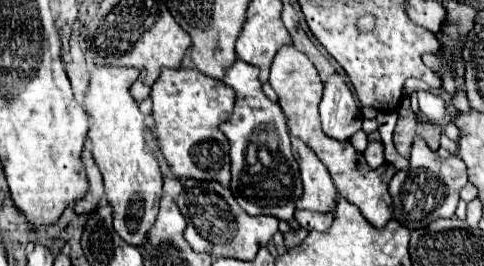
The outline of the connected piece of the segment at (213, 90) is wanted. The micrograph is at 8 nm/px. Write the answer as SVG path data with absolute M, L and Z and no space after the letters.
M163 69L151 89L153 99L153 127L151 133L157 137L159 149L179 179L201 179L219 181L229 185L231 159L229 141L219 131L219 125L231 117L235 107L235 91L219 79L211 79L197 69Z

